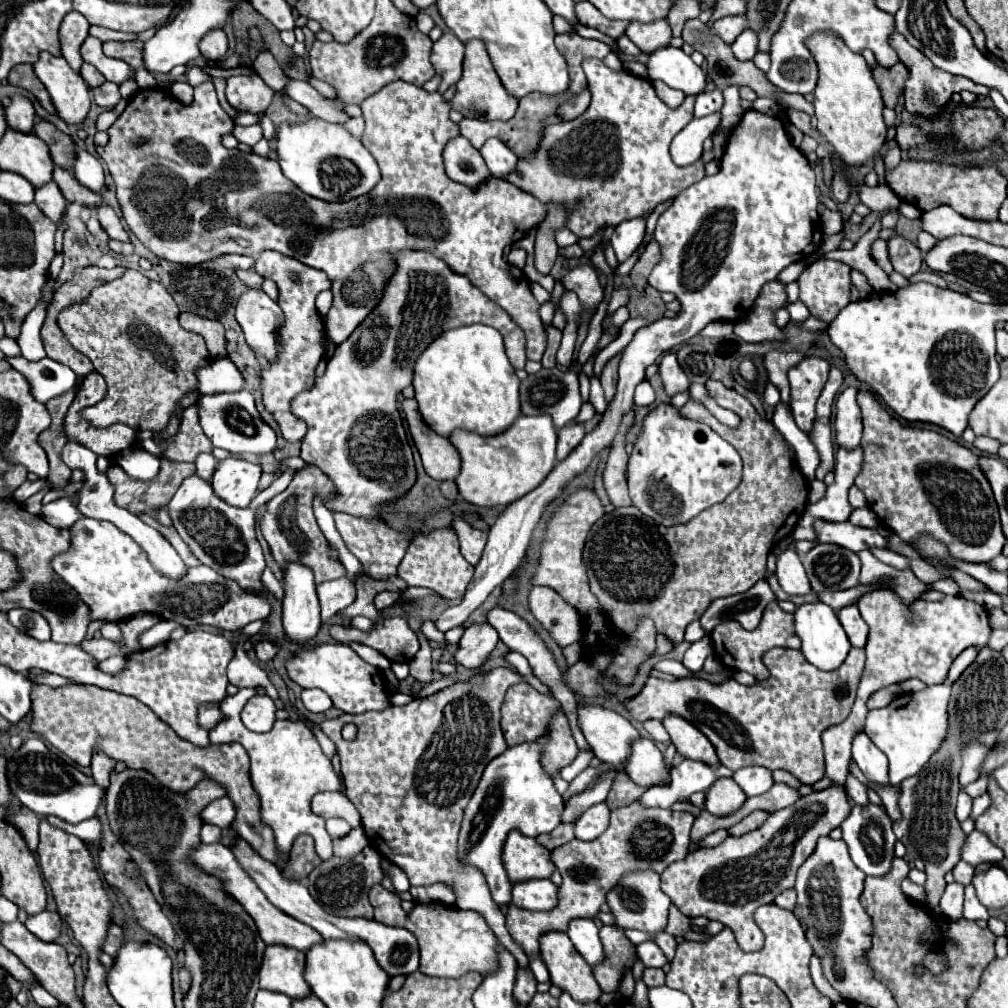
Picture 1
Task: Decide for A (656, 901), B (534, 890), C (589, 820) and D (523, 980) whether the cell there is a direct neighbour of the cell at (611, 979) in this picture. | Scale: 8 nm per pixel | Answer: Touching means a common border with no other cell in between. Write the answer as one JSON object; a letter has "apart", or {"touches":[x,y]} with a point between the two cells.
{"A":{"touches":[618,927]},"B":"apart","C":"apart","D":"apart"}

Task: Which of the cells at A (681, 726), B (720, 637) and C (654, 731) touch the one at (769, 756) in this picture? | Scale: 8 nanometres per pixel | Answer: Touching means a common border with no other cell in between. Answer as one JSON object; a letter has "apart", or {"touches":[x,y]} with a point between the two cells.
{"A":{"touches":[699,730]},"B":{"touches":[766,665]},"C":{"touches":[652,719]}}

